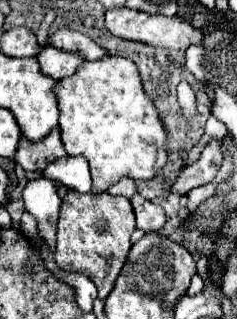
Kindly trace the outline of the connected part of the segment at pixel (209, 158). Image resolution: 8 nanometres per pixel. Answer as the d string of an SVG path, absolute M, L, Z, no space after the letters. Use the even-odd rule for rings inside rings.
M213 138L203 148L199 160L195 164L189 164L189 166L183 168L179 178L173 182L173 192L183 196L197 186L209 184L215 178L219 168L221 168L221 140Z

